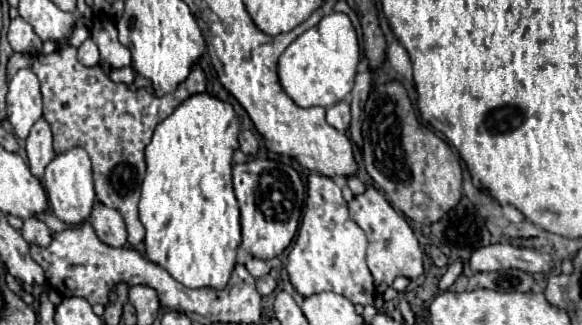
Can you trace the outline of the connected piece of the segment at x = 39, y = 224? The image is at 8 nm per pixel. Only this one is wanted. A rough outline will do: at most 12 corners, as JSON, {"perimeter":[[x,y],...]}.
{"perimeter":[[38,217],[22,225],[22,237],[28,243],[46,247],[50,229]]}

